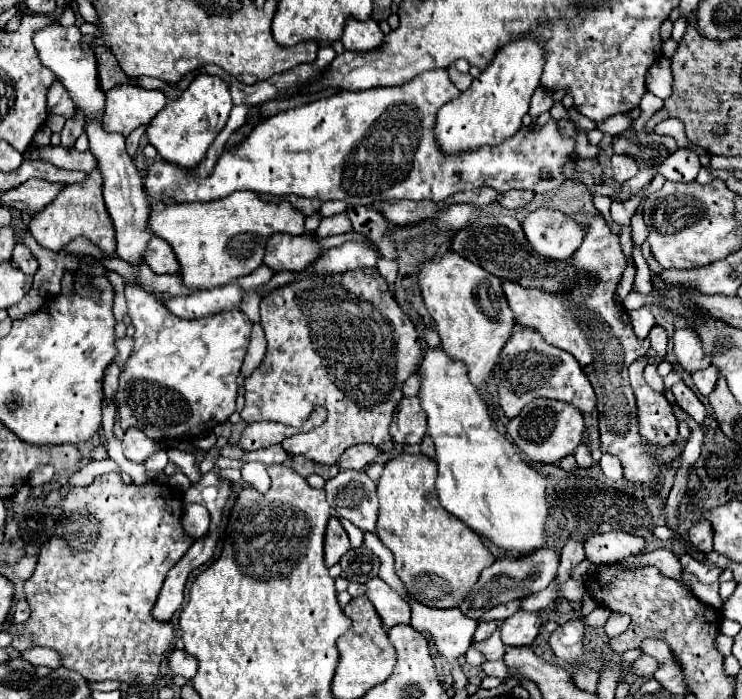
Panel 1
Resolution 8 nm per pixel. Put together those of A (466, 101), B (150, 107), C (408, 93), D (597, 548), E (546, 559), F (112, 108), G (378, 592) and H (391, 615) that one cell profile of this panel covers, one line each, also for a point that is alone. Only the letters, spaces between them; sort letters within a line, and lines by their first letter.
A
B F
C
D
E
G H

